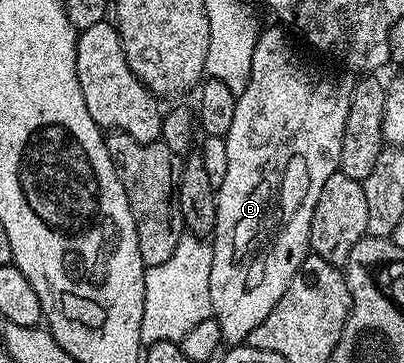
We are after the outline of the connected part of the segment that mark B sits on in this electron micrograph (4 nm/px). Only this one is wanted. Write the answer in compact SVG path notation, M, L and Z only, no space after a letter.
M278 24L275 25L269 26L264 33L262 30L256 36L255 46L253 47L251 78L245 87L245 91L236 96L237 111L233 111L233 123L229 127L226 136L229 168L225 170L225 179L217 186L215 199L217 203L217 223L215 224L213 244L211 245L213 267L209 271L209 295L211 296L213 319L221 327L224 342L227 343L246 342L247 337L253 331L253 327L257 327L257 323L261 323L265 319L265 315L269 315L269 311L273 311L277 299L281 299L281 295L285 295L293 275L297 275L301 263L308 257L311 247L309 231L311 230L313 211L317 207L321 187L325 187L325 179L329 179L329 175L333 175L338 170L339 156L341 155L341 135L345 135L345 119L349 119L351 85L348 82L334 81L331 77L322 77L317 70L310 69L303 62L302 55L295 50L294 43L287 38L288 30Z

